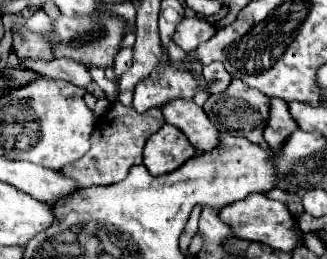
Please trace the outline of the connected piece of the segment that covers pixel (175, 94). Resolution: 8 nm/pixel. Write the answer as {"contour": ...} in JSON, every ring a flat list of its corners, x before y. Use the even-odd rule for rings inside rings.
{"contour":[[172,66,162,72,152,72,146,80,142,80,134,90,134,110,148,112,150,108,162,108,170,100,194,100,196,90,208,90,208,82,204,76,194,72,182,72]]}

